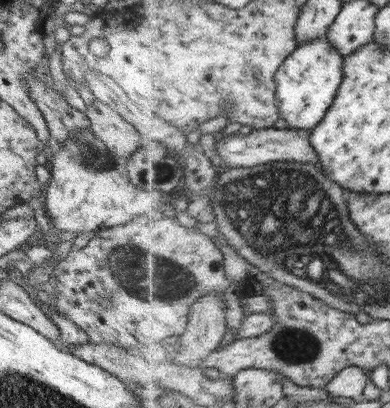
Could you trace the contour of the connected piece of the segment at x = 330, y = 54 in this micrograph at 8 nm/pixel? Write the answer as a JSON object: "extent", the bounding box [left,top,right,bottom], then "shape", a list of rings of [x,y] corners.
{"extent":[276,36,345,130],"shape":[[[327,36],[299,46],[277,72],[276,101],[281,117],[291,130],[313,130],[334,107],[345,79],[345,57]]]}

